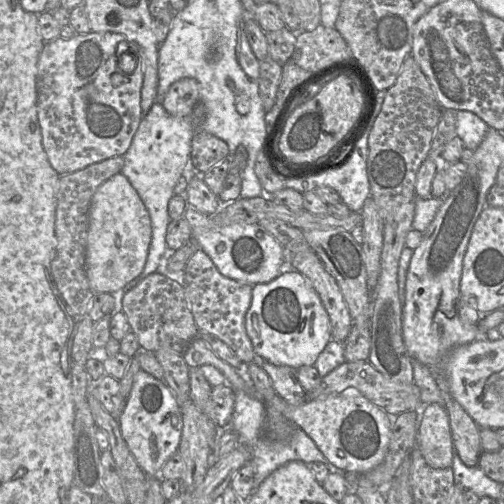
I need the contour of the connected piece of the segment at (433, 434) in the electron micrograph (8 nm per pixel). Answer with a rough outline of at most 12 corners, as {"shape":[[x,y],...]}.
{"shape":[[442,404],[422,405],[417,448],[432,468],[452,467]]}

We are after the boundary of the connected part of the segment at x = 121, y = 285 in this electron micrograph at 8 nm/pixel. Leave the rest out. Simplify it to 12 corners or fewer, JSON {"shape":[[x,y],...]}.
{"shape":[[122,173],[92,197],[86,275],[120,294],[144,268],[151,223]]}

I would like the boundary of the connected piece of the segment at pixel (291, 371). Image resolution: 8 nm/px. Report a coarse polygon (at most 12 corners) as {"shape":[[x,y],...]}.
{"shape":[[255,356],[275,393],[291,405],[306,400],[297,369],[274,365]]}

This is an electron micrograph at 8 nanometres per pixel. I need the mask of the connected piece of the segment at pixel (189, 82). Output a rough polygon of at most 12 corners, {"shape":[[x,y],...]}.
{"shape":[[198,82],[172,84],[162,106],[175,117],[190,117],[200,102]]}

